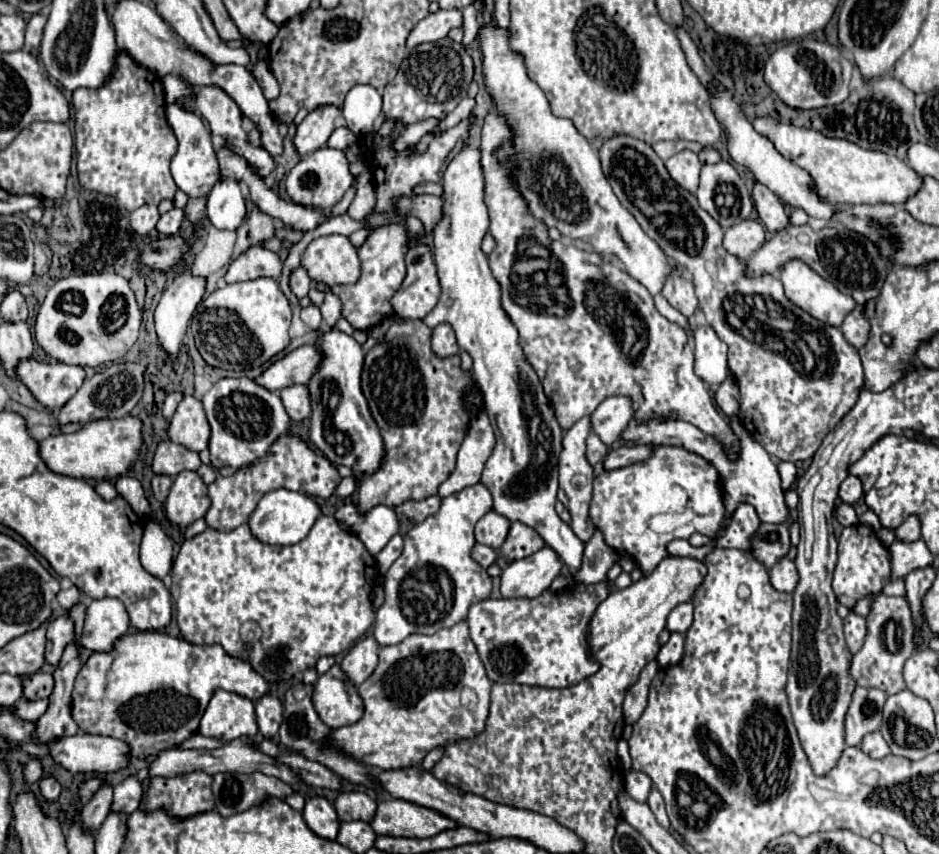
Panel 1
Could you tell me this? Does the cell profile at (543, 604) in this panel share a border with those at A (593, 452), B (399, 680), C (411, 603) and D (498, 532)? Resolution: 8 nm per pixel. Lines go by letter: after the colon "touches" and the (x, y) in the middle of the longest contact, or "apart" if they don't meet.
A: apart
B: touches (478, 654)
C: touches (473, 604)
D: apart

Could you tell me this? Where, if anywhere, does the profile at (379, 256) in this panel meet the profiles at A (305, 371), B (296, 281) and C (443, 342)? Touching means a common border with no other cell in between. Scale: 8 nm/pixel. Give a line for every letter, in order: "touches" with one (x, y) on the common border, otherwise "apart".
A: apart
B: apart
C: apart

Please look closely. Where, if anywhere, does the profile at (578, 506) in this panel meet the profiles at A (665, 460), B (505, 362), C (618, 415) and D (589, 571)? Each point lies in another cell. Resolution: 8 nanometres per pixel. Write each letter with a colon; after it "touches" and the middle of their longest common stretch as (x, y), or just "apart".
A: touches (589, 505)
B: touches (557, 467)
C: touches (590, 423)
D: touches (591, 536)

